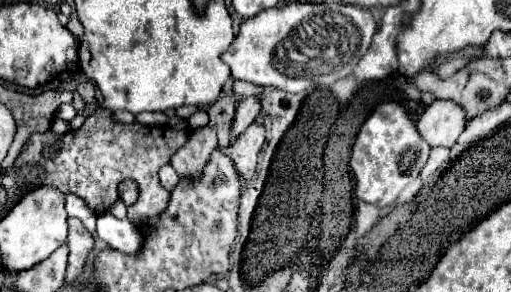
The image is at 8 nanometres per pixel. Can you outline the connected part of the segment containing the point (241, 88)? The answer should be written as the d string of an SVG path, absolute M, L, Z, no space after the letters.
M237 80L233 84L235 88L235 94L241 94L241 96L261 96L263 94L263 88L261 86L255 86L255 84L249 84L249 82L243 82L243 80Z

